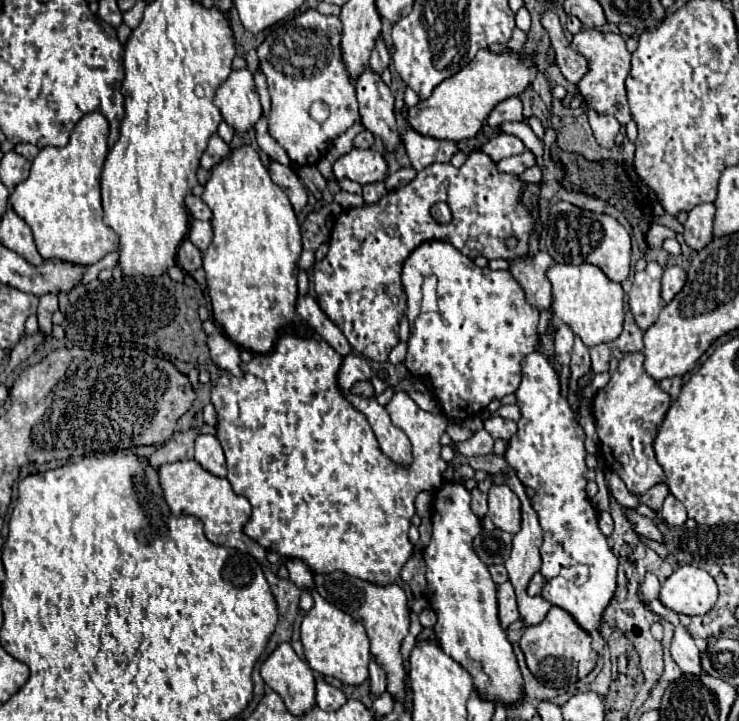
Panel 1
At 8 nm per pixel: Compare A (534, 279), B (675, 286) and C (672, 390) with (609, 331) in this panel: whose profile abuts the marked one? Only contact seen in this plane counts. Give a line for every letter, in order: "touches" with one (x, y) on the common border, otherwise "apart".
A: touches (550, 286)
B: apart
C: apart

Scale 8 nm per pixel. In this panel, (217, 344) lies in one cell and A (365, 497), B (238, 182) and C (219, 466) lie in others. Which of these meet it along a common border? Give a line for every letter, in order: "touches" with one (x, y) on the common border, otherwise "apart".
A: touches (236, 375)
B: touches (229, 337)
C: apart

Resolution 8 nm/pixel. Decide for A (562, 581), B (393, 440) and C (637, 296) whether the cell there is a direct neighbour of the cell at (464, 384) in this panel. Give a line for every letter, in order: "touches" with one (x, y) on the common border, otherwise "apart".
A: touches (520, 367)
B: apart
C: apart

